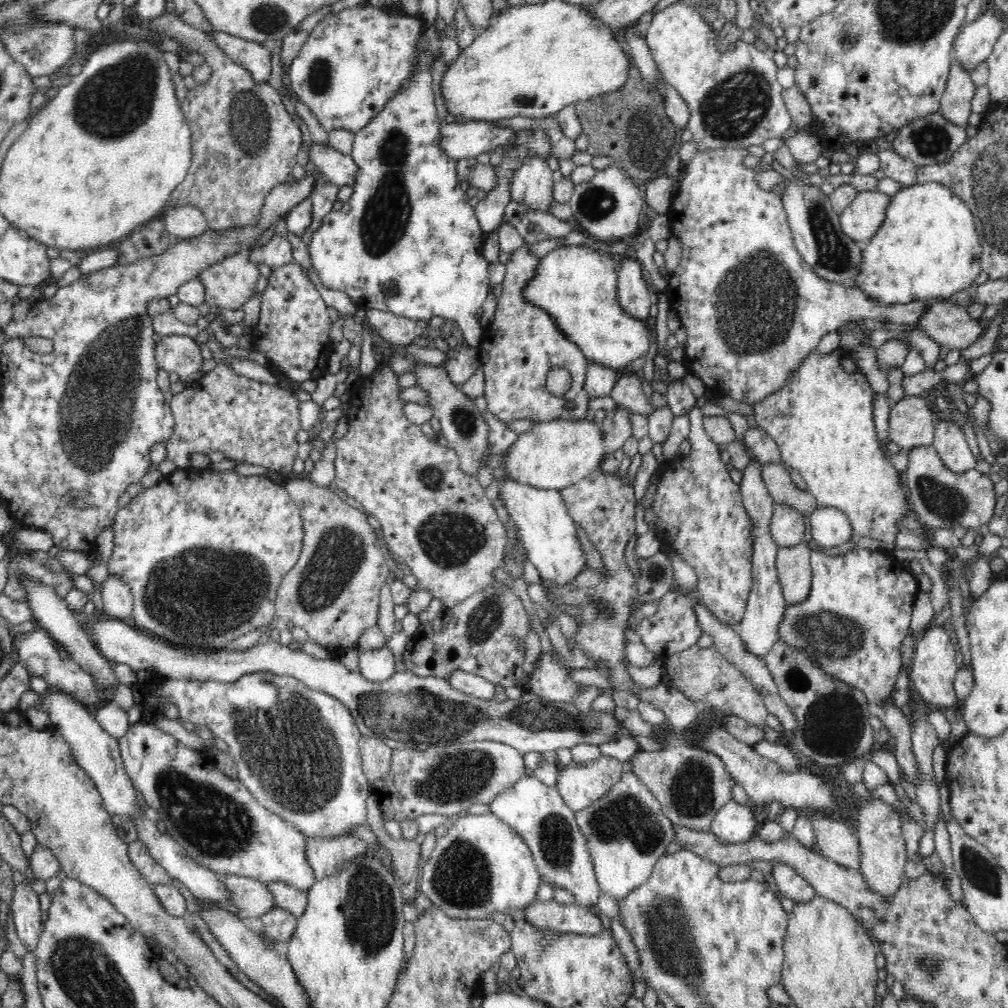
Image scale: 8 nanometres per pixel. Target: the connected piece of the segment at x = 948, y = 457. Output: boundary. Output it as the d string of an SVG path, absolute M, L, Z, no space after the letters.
M936 417L933 445L944 466L952 472L968 472L976 466L974 454L953 419L942 420Z

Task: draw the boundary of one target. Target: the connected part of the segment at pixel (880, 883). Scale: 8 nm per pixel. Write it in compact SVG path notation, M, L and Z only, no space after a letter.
M880 800L868 801L859 810L856 834L861 852L859 871L867 885L878 895L894 897L901 888L900 884L903 884L902 875L907 862L901 816Z

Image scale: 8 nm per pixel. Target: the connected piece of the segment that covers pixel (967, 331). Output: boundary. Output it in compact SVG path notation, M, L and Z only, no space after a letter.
M942 298L930 302L917 326L938 345L964 350L984 336L986 324L972 319L962 306Z

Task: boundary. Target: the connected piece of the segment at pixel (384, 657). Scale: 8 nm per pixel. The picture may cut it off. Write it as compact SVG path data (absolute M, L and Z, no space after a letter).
M386 644L378 650L366 650L359 654L359 670L361 675L370 681L384 681L394 674L396 659Z

